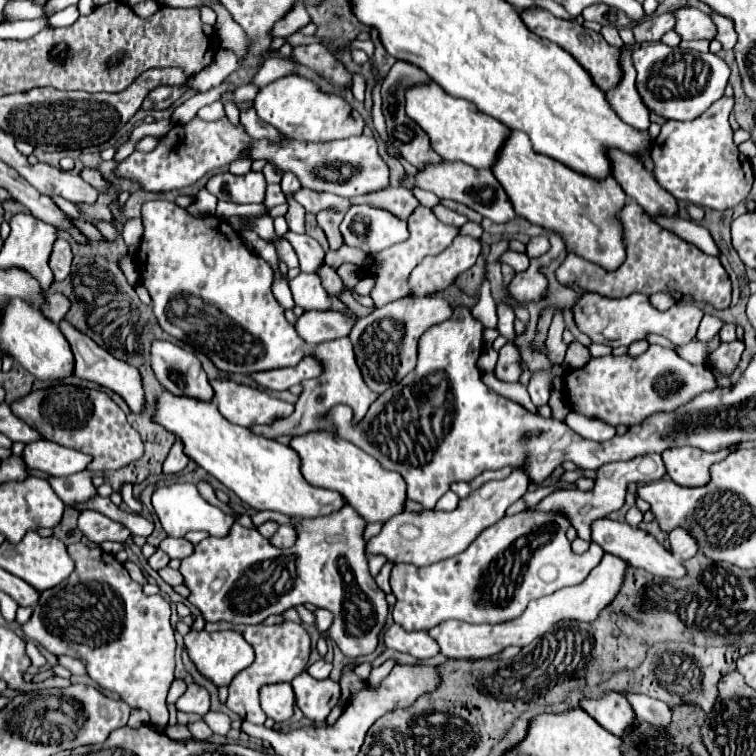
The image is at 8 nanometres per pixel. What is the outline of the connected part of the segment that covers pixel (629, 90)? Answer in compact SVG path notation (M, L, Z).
M622 50L622 72L622 82L614 90L606 92L608 100L624 122L636 126L638 130L648 130L650 110L646 108L636 90L636 70L630 62L630 52L626 50Z

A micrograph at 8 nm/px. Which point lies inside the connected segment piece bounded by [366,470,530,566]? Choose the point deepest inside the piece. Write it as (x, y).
(424, 537)

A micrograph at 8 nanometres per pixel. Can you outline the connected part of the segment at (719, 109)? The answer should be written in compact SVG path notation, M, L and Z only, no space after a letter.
M720 98L694 120L666 120L662 124L650 156L654 162L654 178L674 198L712 210L728 210L744 202L750 194L754 172L750 160L732 142L732 128L728 124L732 106L732 98Z

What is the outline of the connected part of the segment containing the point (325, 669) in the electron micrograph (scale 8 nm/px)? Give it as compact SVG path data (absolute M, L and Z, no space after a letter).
M318 660L318 662L314 662L314 664L310 664L310 666L308 666L308 674L310 674L310 676L314 676L314 678L318 678L318 680L328 678L330 670L332 670L332 664L330 664L330 662L326 662L326 660Z

